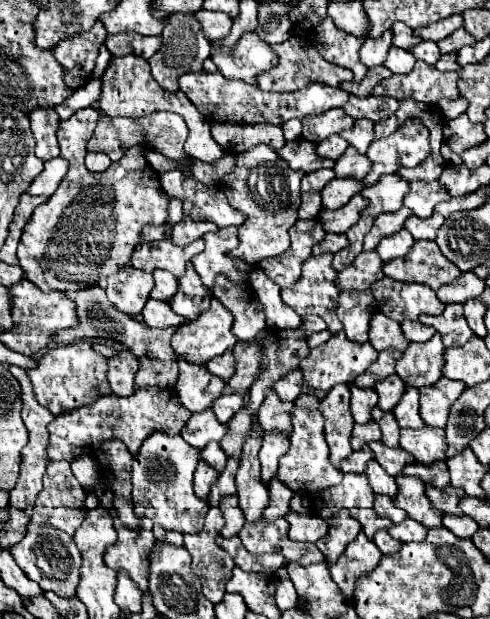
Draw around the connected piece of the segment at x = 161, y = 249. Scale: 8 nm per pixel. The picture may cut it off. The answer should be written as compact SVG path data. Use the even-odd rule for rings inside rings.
M203 238L195 240L189 246L175 246L171 240L159 240L159 242L147 242L135 248L135 256L131 258L131 264L143 272L155 272L157 268L169 270L173 276L181 278L185 272L185 264L203 250L205 242Z

